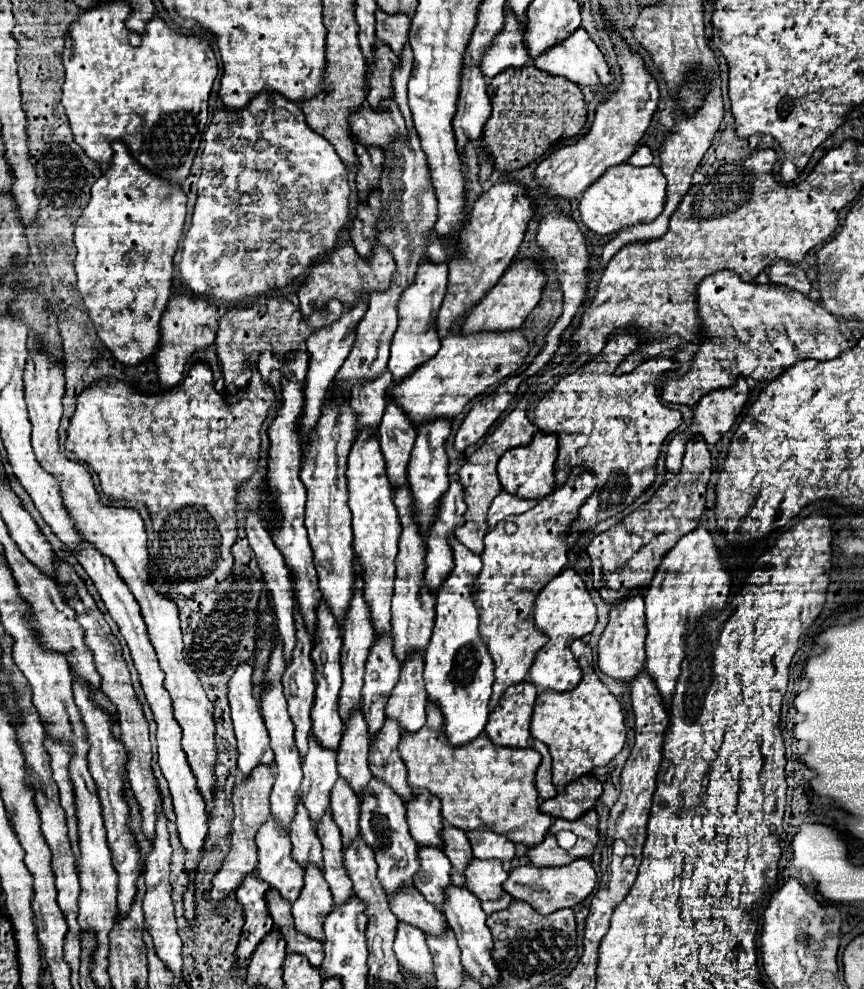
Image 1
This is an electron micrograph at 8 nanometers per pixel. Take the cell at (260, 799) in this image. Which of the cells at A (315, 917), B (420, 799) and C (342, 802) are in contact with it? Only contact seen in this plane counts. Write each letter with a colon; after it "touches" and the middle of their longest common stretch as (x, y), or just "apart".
A: apart
B: apart
C: apart

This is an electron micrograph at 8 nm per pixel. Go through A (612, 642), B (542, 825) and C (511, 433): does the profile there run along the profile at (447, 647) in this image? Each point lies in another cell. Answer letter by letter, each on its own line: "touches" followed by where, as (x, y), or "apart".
A: apart
B: touches (445, 730)
C: touches (462, 543)

